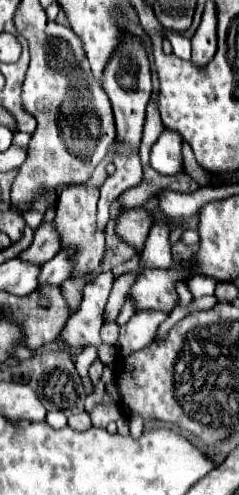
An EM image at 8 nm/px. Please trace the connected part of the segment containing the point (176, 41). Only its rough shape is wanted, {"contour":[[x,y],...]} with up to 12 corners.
{"contour":[[169,34],[173,54],[189,60],[191,40],[179,34]]}

